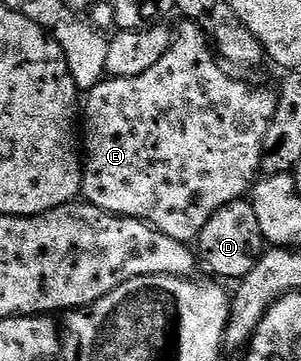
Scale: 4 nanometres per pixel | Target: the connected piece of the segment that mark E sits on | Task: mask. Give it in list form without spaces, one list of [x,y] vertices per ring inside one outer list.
[[[184,19],[180,23],[180,33],[178,29],[172,38],[172,46],[168,48],[166,55],[162,55],[162,59],[158,59],[158,63],[154,63],[154,67],[150,67],[150,71],[142,71],[142,75],[133,77],[104,79],[86,93],[88,102],[85,105],[83,102],[82,105],[82,197],[88,204],[102,211],[144,221],[162,231],[162,235],[170,235],[170,239],[192,243],[199,238],[202,227],[210,223],[210,215],[214,215],[214,211],[226,207],[226,203],[241,200],[257,180],[260,173],[260,152],[264,146],[268,125],[272,122],[276,110],[277,94],[268,89],[262,90],[261,93],[251,93],[246,82],[232,78],[235,76],[218,60],[207,35],[195,22]]]

